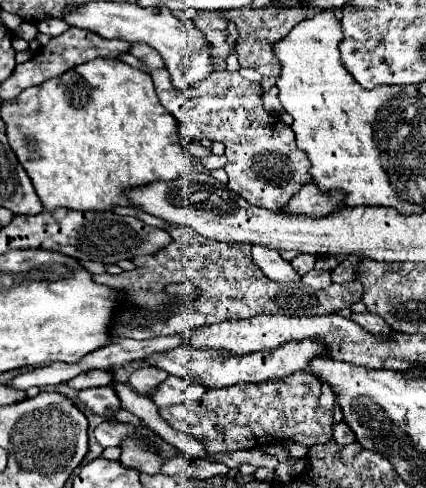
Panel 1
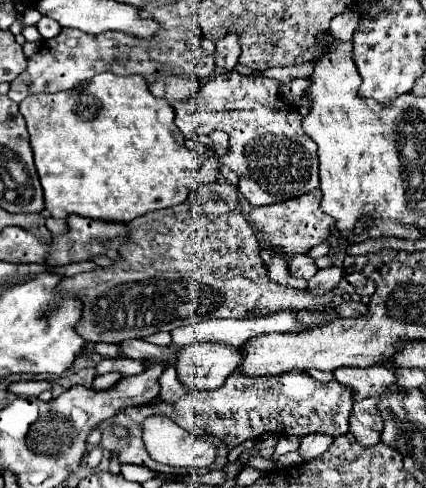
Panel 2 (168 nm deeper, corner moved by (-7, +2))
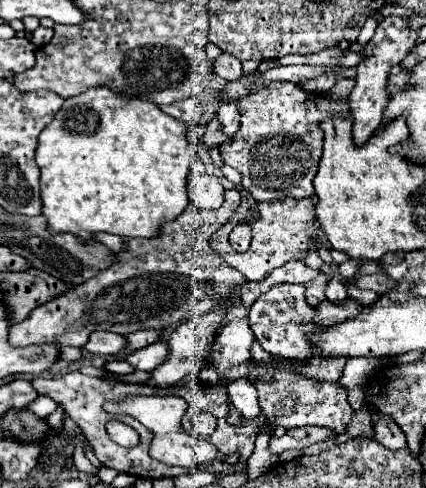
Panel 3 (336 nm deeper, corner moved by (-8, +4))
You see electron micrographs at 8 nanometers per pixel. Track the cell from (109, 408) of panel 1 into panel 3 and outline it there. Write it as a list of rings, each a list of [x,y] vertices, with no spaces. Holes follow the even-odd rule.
[[[110,361],[104,365],[104,369],[112,371],[112,373],[120,373],[120,375],[128,375],[134,373],[134,367],[128,361]]]

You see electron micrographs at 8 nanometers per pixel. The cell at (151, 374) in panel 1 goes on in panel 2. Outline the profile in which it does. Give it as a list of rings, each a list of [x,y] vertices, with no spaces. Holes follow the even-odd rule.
[[[171,365],[165,367],[163,375],[159,377],[159,385],[161,385],[159,397],[161,397],[165,403],[175,403],[177,399],[181,399],[181,397],[187,395],[187,391],[185,391],[183,385],[181,385],[181,381],[177,379],[175,367],[171,367]]]

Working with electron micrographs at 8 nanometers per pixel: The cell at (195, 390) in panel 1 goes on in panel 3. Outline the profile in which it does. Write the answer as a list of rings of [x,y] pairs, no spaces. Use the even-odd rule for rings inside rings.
[[[234,319],[226,323],[218,335],[212,359],[208,365],[214,365],[222,377],[228,369],[238,367],[250,359],[250,345],[254,341],[248,319]]]

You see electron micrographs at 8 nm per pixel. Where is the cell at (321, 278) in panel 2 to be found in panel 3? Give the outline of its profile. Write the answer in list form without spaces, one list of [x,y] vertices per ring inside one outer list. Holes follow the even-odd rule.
[[[320,273],[316,279],[312,279],[308,285],[306,285],[306,301],[316,307],[320,305],[326,295],[324,295],[324,283],[328,283],[328,275],[326,273]]]

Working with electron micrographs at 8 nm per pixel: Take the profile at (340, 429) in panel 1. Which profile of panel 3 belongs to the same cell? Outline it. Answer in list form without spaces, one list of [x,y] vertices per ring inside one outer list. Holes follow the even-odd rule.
[[[376,419],[374,421],[374,431],[376,431],[374,439],[380,445],[384,445],[388,449],[394,449],[394,451],[406,447],[406,435],[400,431],[400,427],[392,419],[386,419],[386,425],[384,425],[382,419]]]

